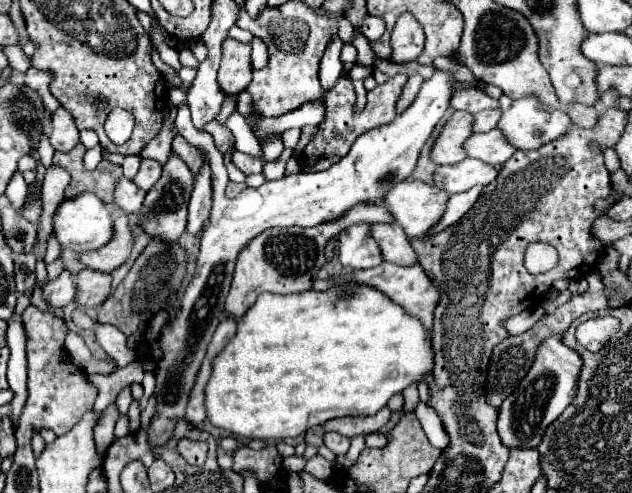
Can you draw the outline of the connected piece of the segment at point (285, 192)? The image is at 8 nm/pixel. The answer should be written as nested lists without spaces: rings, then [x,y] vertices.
[[[437,69],[431,79],[427,79],[415,101],[405,109],[405,113],[397,115],[393,123],[375,127],[355,139],[351,151],[337,161],[327,171],[317,173],[301,173],[287,175],[279,181],[265,181],[259,189],[245,189],[243,195],[235,199],[225,197],[227,185],[227,167],[223,163],[223,155],[217,151],[211,135],[201,135],[193,131],[190,110],[187,105],[179,106],[175,119],[175,129],[189,143],[205,147],[211,171],[213,171],[213,209],[209,225],[201,235],[201,251],[197,257],[197,269],[191,285],[187,287],[181,307],[175,319],[169,321],[169,327],[161,331],[161,347],[163,359],[159,361],[155,379],[157,379],[157,411],[153,425],[149,429],[149,441],[167,443],[173,433],[173,425],[177,419],[185,415],[185,405],[189,399],[189,391],[195,383],[197,369],[205,357],[205,349],[223,319],[223,305],[229,293],[229,285],[233,279],[233,269],[237,255],[243,251],[245,243],[261,235],[261,231],[273,227],[317,227],[317,223],[329,223],[329,219],[341,219],[349,207],[357,203],[381,203],[393,187],[393,183],[401,183],[411,177],[419,153],[427,139],[431,137],[435,125],[441,121],[445,111],[449,109],[449,99],[453,97],[455,77],[449,71]]]

